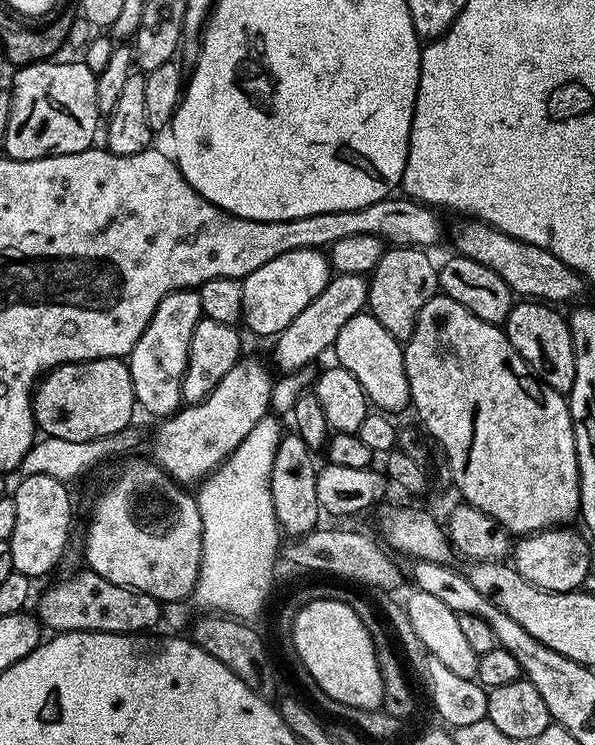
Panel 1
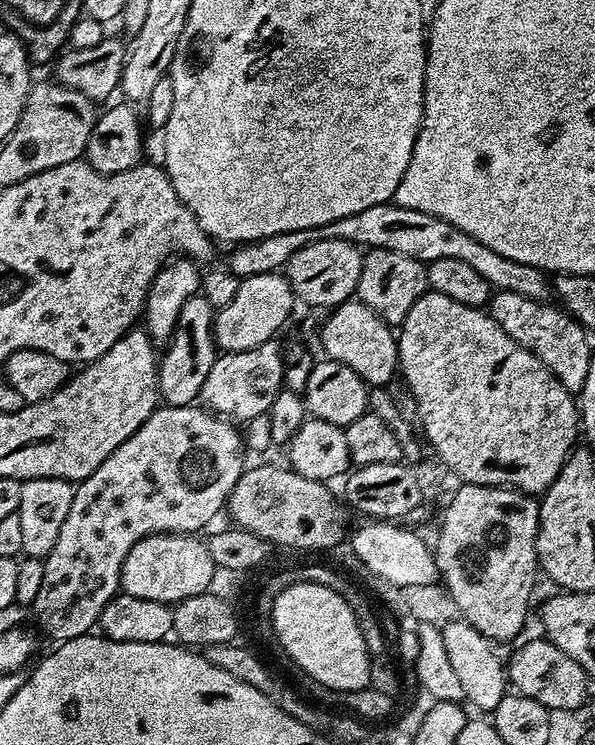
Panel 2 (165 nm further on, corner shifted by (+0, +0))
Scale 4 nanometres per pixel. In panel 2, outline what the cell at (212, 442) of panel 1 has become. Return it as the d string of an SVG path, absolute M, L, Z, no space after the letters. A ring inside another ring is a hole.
M187 404L177 408L171 406L157 407L156 411L150 414L150 418L146 418L146 422L142 422L142 426L138 426L138 430L134 430L134 434L126 438L106 458L106 462L102 462L102 466L98 466L98 470L94 470L94 474L90 474L75 485L70 502L70 514L66 514L66 522L62 522L62 530L58 530L58 542L54 542L54 546L48 551L47 556L43 557L42 586L38 586L38 594L30 605L30 612L36 615L36 620L46 635L53 636L56 642L63 642L79 636L87 636L99 625L100 615L104 612L104 608L121 591L120 571L124 565L126 554L142 538L155 534L196 534L199 533L199 528L206 527L219 512L225 511L228 495L234 490L238 478L246 467L245 453L242 451L242 436L238 428L236 432L235 427L237 428L235 423L229 422L225 417L217 415L204 406Z

